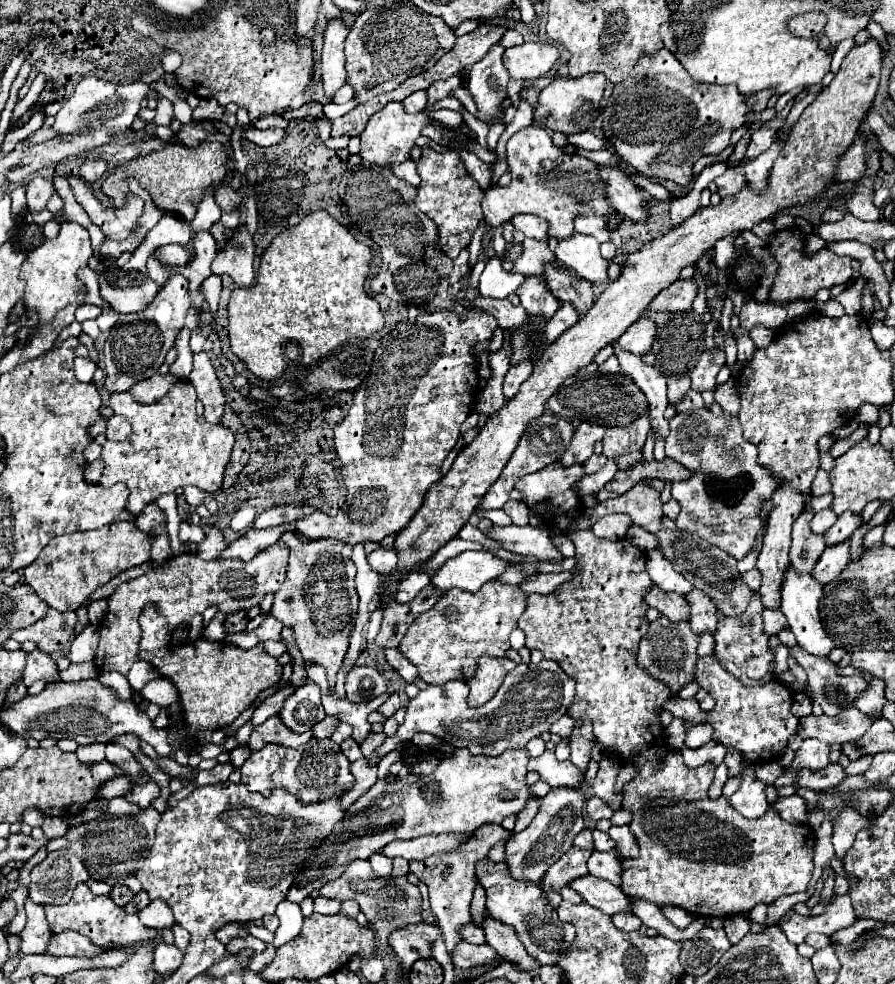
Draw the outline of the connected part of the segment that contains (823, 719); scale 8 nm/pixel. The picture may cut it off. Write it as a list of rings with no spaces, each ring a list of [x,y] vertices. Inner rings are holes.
[[[850,706],[836,716],[810,714],[806,718],[800,718],[798,736],[830,742],[832,744],[830,762],[838,762],[840,746],[844,742],[854,742],[856,738],[860,738],[870,728],[870,724],[872,724],[872,718],[868,714],[862,714],[856,706]]]

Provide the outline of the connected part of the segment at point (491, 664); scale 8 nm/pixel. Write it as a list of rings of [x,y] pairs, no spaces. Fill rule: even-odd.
[[[490,656],[478,658],[478,670],[476,670],[474,678],[468,680],[470,706],[482,706],[486,700],[490,700],[498,692],[498,688],[502,686],[504,676],[514,666],[516,664],[508,658],[490,658]]]

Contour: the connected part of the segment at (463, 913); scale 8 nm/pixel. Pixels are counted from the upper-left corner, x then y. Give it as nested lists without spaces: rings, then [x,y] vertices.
[[[482,826],[474,832],[472,840],[468,840],[466,844],[460,846],[460,850],[452,852],[452,854],[434,854],[422,862],[410,862],[410,874],[416,874],[418,880],[422,880],[428,886],[430,892],[430,906],[432,912],[438,916],[440,922],[440,930],[442,936],[446,940],[448,952],[454,950],[454,946],[462,940],[458,930],[470,922],[470,902],[472,902],[472,894],[476,888],[476,872],[474,866],[478,860],[488,856],[488,850],[502,838],[510,838],[512,832],[504,830],[502,826]]]

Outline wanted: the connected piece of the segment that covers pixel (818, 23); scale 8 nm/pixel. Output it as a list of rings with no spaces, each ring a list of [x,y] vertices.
[[[816,10],[794,16],[788,22],[788,30],[798,38],[812,38],[818,32],[822,32],[824,26],[826,26],[826,14],[818,14]]]

